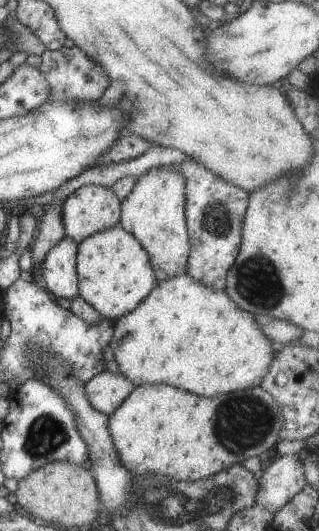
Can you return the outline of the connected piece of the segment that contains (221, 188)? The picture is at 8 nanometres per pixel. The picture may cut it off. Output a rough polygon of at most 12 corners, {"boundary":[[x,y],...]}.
{"boundary":[[192,158],[188,275],[224,291],[249,192]]}

